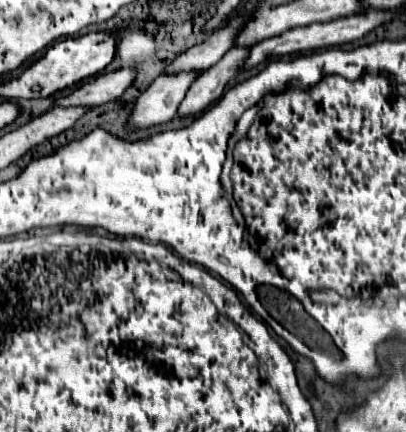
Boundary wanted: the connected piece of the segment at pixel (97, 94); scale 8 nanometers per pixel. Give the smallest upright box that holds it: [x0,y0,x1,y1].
[53,69,135,107]

